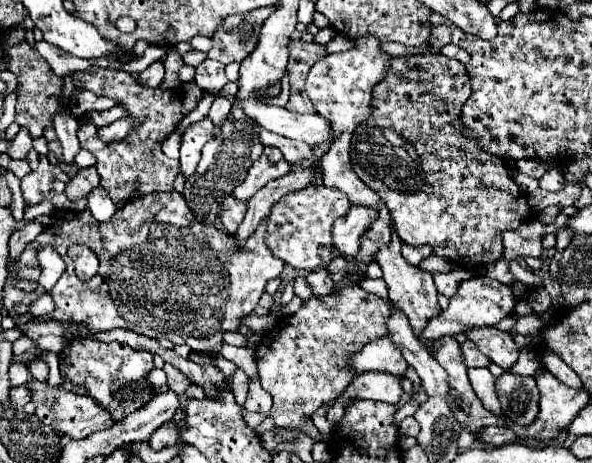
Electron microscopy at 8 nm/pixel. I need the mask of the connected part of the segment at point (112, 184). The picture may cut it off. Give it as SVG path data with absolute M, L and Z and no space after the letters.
M88 67L86 71L76 71L72 75L76 89L92 91L100 97L110 97L118 105L126 107L126 117L136 119L136 125L128 131L122 141L106 143L98 135L98 127L84 115L84 123L78 129L80 147L88 149L96 157L96 169L100 175L100 187L106 189L112 201L122 207L134 197L142 197L148 193L172 193L174 179L180 171L176 159L170 159L162 153L162 141L176 129L176 125L184 117L184 101L178 97L174 89L164 87L142 87L130 73L106 69L106 67Z

